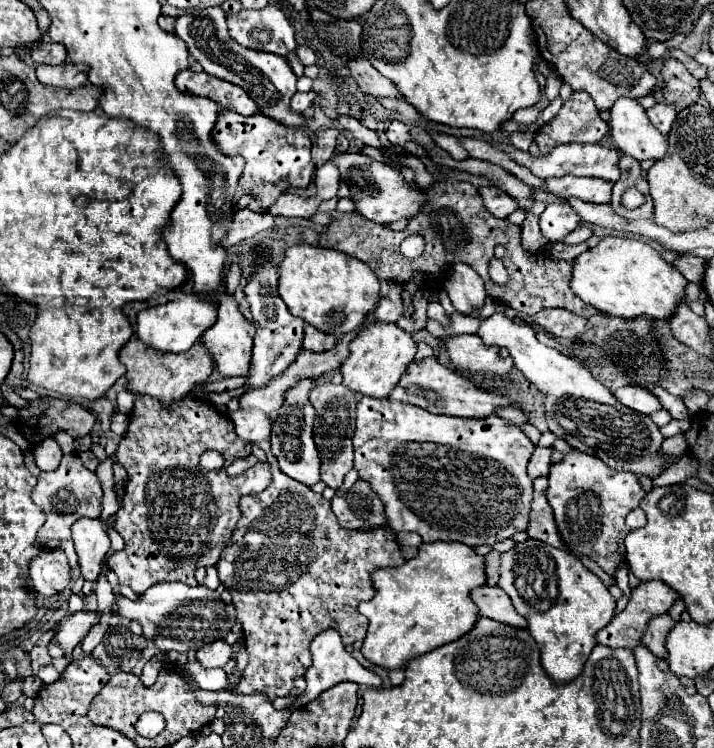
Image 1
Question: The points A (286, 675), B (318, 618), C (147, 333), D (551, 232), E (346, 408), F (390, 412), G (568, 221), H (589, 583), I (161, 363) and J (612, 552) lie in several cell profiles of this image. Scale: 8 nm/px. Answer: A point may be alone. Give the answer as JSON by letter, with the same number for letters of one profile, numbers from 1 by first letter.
{"A":1,"B":1,"C":2,"D":3,"E":4,"F":5,"G":3,"H":6,"I":7,"J":8}

